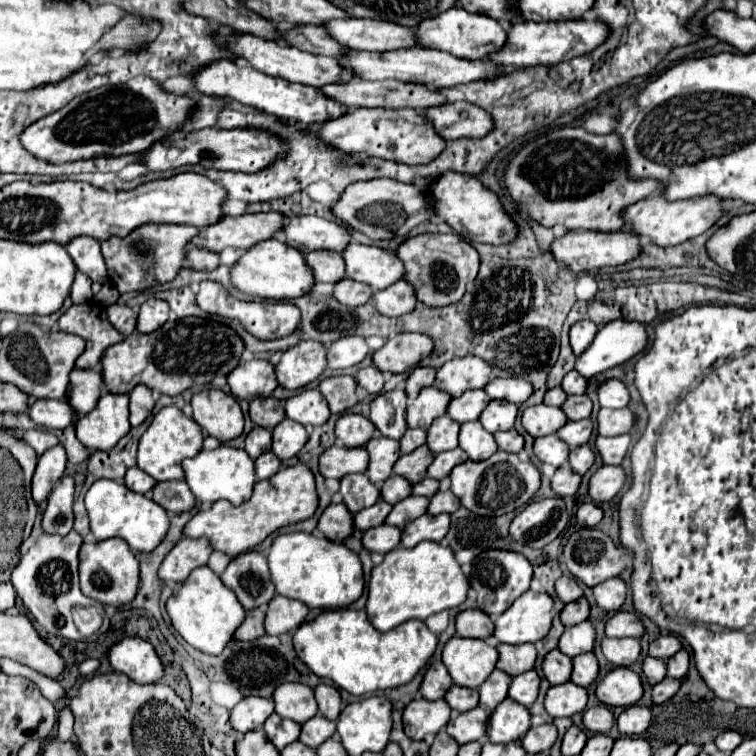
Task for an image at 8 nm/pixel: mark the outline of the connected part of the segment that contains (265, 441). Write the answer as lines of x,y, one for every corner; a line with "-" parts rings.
254,426
254,428
248,432
248,436
246,436
246,446
244,446
244,450
246,450
246,452
252,456
252,460
254,460
254,458
258,458
262,452
270,450
270,442
272,442
270,430
260,428
260,426

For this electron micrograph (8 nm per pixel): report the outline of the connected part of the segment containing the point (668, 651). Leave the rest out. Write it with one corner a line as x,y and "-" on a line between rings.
660,636
650,644
648,654
654,658
660,658
660,660
666,660
666,658
674,656
680,648
682,648
682,644
676,636

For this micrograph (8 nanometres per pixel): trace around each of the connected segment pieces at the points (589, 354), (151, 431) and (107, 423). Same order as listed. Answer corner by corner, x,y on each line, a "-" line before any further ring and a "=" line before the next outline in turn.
612,320
602,326
582,356
576,358
576,370
584,378
592,378
598,372
614,368
638,352
644,350
648,342
646,328
640,322
626,322
626,320
=
166,406
162,408
154,418
144,436
140,438
138,444
138,468
142,468
146,474
150,474
156,482
162,480
182,480
182,460
184,458
194,458
202,450
202,428
184,412
176,406
=
110,394
100,396
96,408
76,422
76,438
90,452
106,452
130,432
128,396

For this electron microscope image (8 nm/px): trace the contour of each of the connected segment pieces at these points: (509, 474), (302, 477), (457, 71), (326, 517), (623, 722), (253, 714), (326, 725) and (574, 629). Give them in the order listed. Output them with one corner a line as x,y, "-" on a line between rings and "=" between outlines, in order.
496,452
488,460
472,462
466,460
452,468
450,472
452,492
460,500
460,504
478,516
502,516
514,510
520,510
530,502
530,498
540,488
540,472
534,464
524,462
518,454
510,452
=
304,464
288,466
274,474
270,480
260,480
254,484
252,498
242,506
232,506
226,500
218,500
210,510
200,510
182,530
186,538
206,536
214,550
220,550
228,556
238,556
252,546
260,544
270,532
306,520
314,514
318,506
318,494
314,486
314,476
=
348,48
344,50
340,62
342,68
350,68
350,72
354,72
354,78
360,80
406,80
414,84
426,84
434,90
474,82
480,78
492,78
502,72
490,60
464,60
448,52
430,50
430,48
400,48
390,52
362,52
=
328,504
318,520
318,530
332,542
342,542
354,532
352,522
348,524
348,508
344,504
=
628,706
618,718
616,718
616,726
620,730
620,734
626,736
636,736
642,734
648,726
650,726
650,708
646,706
=
248,696
248,698
242,698
230,710
230,724
236,732
244,734
244,732
260,728
272,712
274,712
274,702
272,700
=
314,716
310,718
306,724
302,724
302,732
300,732
300,742
310,746
310,748
318,748
324,740
328,740
332,734
336,732
336,724
326,720
324,716
=
586,620
582,624
570,626
564,630
564,634
558,640
558,648
562,654
574,658
578,654
590,652
594,648
594,638
596,638
596,630
594,626

